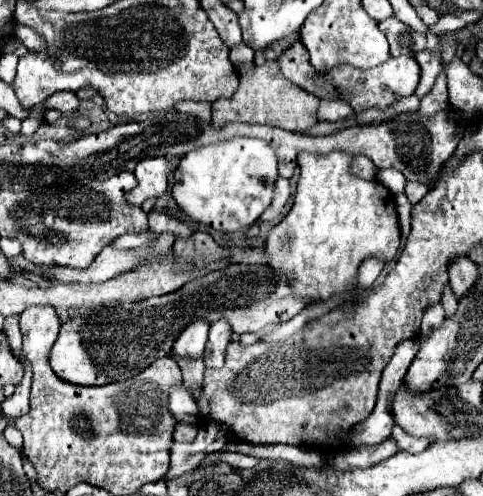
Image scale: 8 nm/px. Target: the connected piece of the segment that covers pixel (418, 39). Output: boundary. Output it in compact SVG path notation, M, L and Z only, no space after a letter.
M389 17L379 23L379 29L385 33L389 45L391 45L391 57L399 57L403 53L413 55L425 49L425 35L413 31L409 25L397 21L395 17Z

